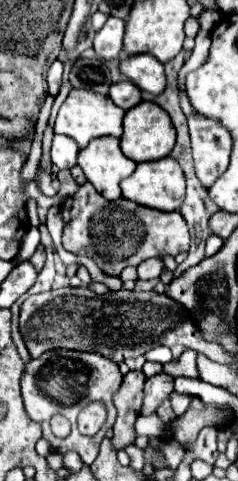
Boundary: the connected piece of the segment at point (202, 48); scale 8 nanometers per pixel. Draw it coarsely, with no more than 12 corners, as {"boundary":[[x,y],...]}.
{"boundary":[[200,29],[192,54],[178,73],[178,89],[185,89],[189,70],[206,61],[211,32]]}

